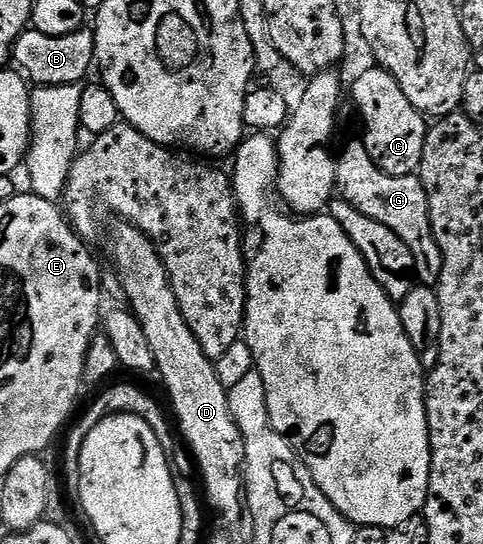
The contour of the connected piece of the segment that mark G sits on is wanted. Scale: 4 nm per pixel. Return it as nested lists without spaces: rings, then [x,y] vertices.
[[[355,140],[344,148],[343,155],[338,155],[335,184],[342,201],[357,208],[357,212],[385,224],[385,228],[393,228],[393,232],[397,232],[397,236],[409,244],[409,252],[413,252],[416,279],[424,286],[438,287],[441,280],[441,248],[437,248],[437,240],[433,236],[429,204],[419,177],[415,174],[389,176],[381,172],[381,168],[373,164],[363,141]]]

